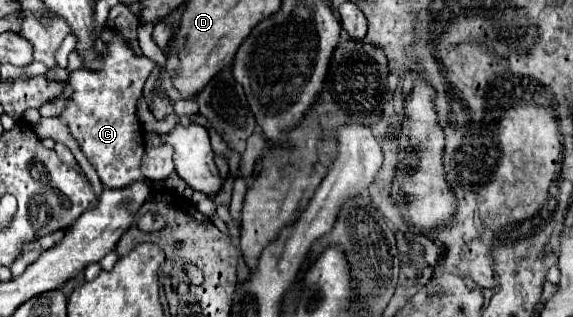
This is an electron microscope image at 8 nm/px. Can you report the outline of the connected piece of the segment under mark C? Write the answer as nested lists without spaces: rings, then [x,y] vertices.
[[[114,32],[114,40],[108,44],[108,52],[110,54],[104,58],[104,68],[100,72],[80,68],[70,74],[68,82],[74,92],[66,100],[66,110],[60,118],[70,126],[72,136],[96,168],[104,188],[120,190],[144,178],[140,172],[144,136],[136,116],[136,102],[156,64],[146,56],[136,56],[118,32]]]

